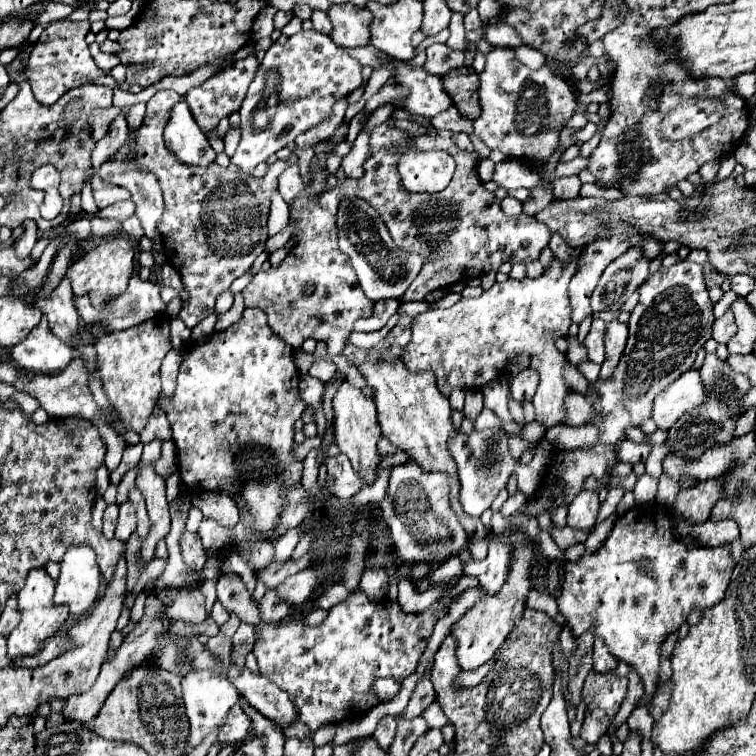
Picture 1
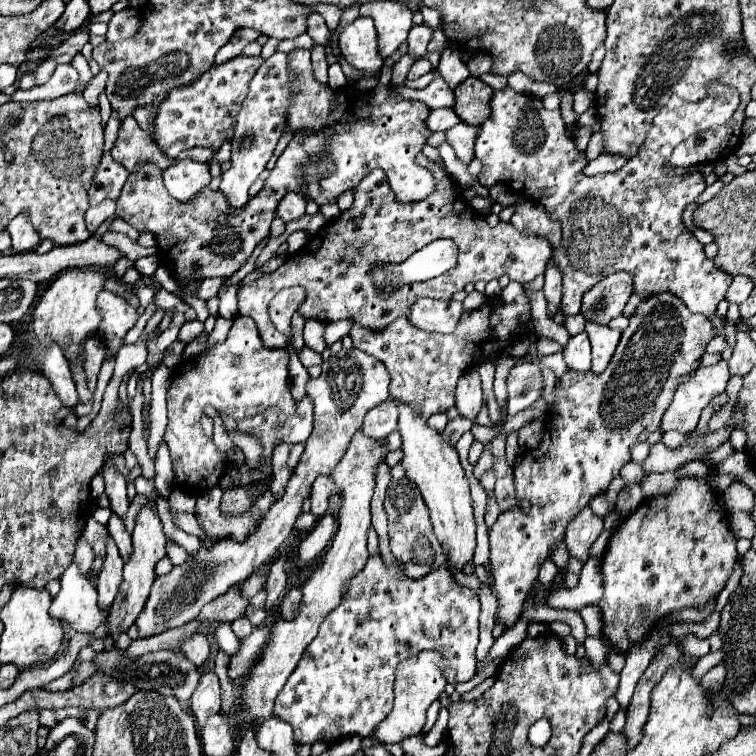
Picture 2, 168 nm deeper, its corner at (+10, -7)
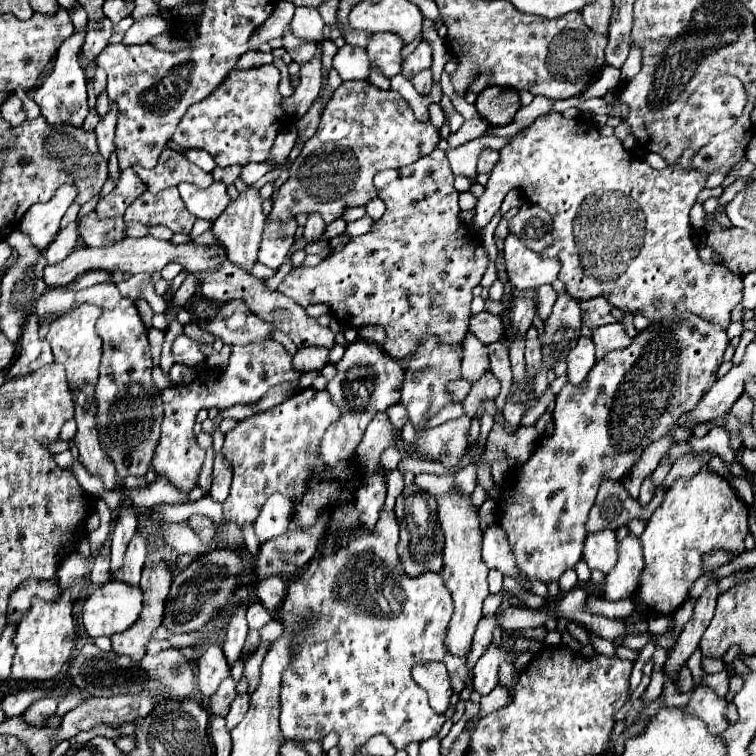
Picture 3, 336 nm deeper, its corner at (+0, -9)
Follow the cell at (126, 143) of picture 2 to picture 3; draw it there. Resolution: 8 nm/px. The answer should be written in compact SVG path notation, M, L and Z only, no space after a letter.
M168 146L160 154L158 164L154 168L142 168L138 164L132 168L152 194L164 190L166 186L176 186L178 182L192 182L196 186L206 186L212 182L212 174L202 172L196 164L188 162L184 154L174 152Z

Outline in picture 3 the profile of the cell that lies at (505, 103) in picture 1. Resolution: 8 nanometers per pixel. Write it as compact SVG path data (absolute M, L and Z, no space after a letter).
M720 74L720 76L714 78L712 82L706 82L706 84L698 86L698 90L686 100L686 106L684 106L682 114L678 116L678 128L680 128L682 132L686 132L686 134L684 134L686 152L680 156L680 160L678 160L676 164L666 166L664 170L652 170L646 162L634 158L628 150L622 148L622 144L620 144L620 140L618 140L616 136L610 136L610 138L600 136L600 132L598 132L598 128L596 128L594 124L588 124L588 126L586 126L584 122L578 122L576 118L574 118L574 120L566 120L562 114L556 114L556 112L550 112L550 114L546 114L546 116L540 116L540 118L536 118L530 126L526 126L526 128L522 128L518 134L514 134L514 136L510 138L510 142L500 150L500 158L498 158L494 170L490 172L490 178L488 178L488 184L486 184L486 192L478 198L474 222L476 222L478 228L484 228L484 226L492 220L492 216L500 210L500 204L502 204L504 196L506 196L512 188L518 188L518 190L524 192L526 200L530 200L530 202L542 206L542 208L552 216L552 220L554 220L554 238L556 238L556 242L554 242L550 248L546 248L546 250L542 252L542 256L552 256L552 258L558 258L558 260L560 260L560 264L562 264L562 268L560 268L560 280L564 282L564 286L566 286L566 290L570 292L570 296L574 296L574 298L580 300L580 302L592 300L592 298L596 298L596 296L606 296L616 308L622 308L622 310L638 310L638 312L642 312L650 322L664 322L664 320L670 320L670 318L678 316L678 312L686 312L686 310L688 310L688 312L694 312L694 314L698 314L698 316L702 316L702 318L706 318L706 320L710 320L710 322L720 324L722 328L728 328L728 324L730 324L730 312L732 312L732 308L734 308L736 304L740 304L740 300L742 300L742 296L740 296L740 294L742 294L742 278L740 278L738 274L732 274L730 270L726 270L722 264L704 264L704 262L700 262L700 258L698 258L698 250L696 250L696 246L694 246L694 242L692 242L692 228L690 228L690 222L688 222L688 214L690 214L690 208L694 206L698 194L704 190L708 176L704 176L702 172L690 170L690 158L700 150L702 144L708 142L710 136L714 136L714 134L718 134L718 132L730 128L732 124L736 124L736 120L742 116L744 106L746 106L746 90L744 90L742 82L738 82L738 78L734 78L734 76L730 76L730 74Z

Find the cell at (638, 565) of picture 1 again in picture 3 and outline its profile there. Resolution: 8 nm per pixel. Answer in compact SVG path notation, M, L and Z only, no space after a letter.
M700 470L690 478L678 478L664 494L662 504L654 510L652 518L646 522L646 530L638 538L644 550L644 570L638 580L638 604L654 616L672 614L684 604L694 582L704 572L704 554L712 550L726 550L732 556L744 552L744 538L748 534L748 508L736 490L720 474L712 470Z

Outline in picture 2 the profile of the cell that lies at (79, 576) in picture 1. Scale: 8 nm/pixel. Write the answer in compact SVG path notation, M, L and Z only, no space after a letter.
M76 564L66 568L66 572L60 576L60 584L62 588L52 600L50 616L68 622L76 632L92 634L108 616L108 612L98 606L94 584Z

